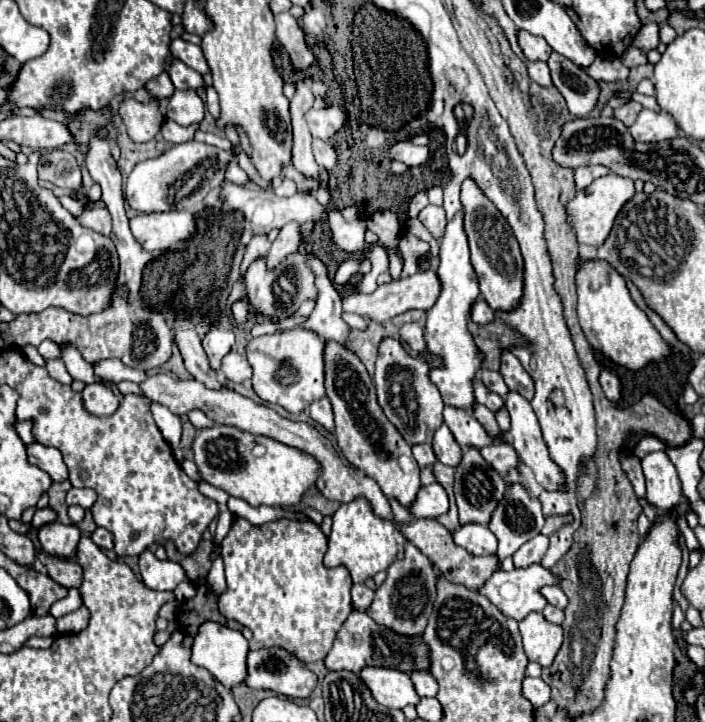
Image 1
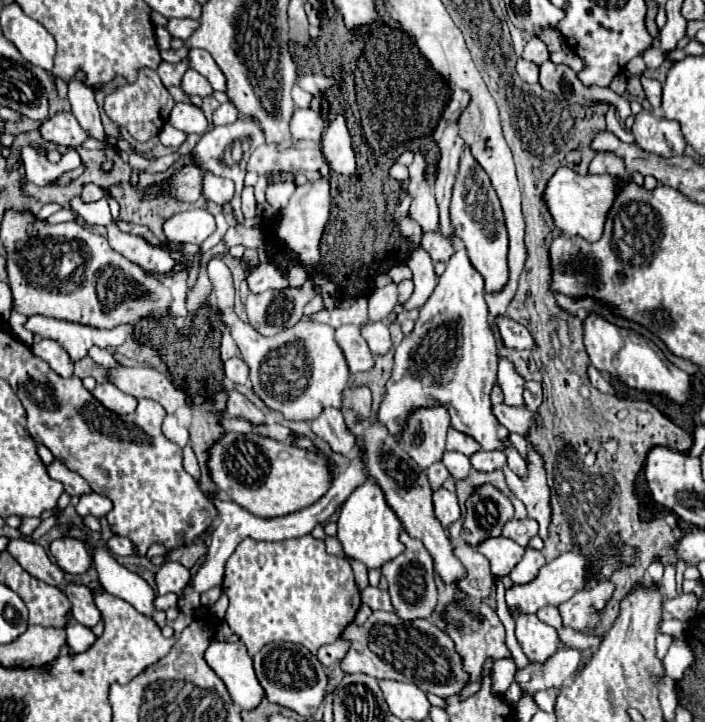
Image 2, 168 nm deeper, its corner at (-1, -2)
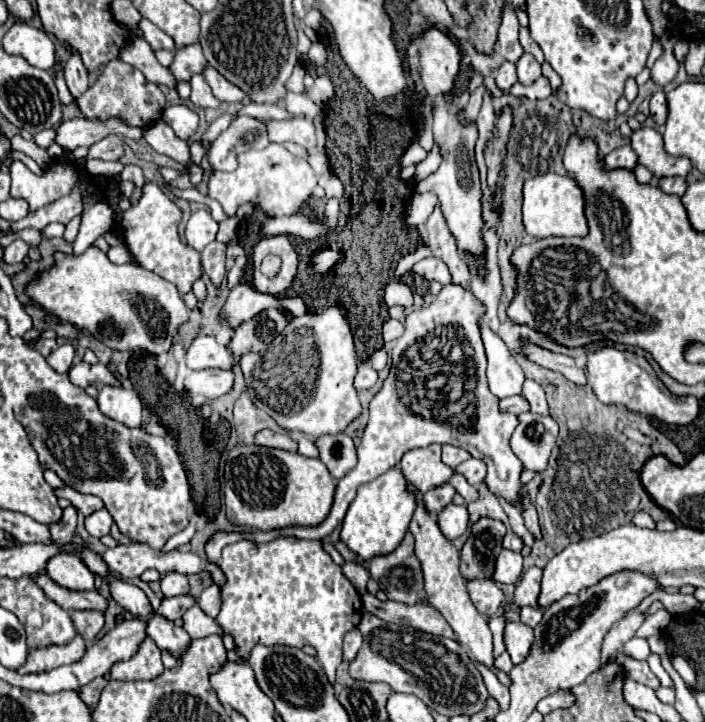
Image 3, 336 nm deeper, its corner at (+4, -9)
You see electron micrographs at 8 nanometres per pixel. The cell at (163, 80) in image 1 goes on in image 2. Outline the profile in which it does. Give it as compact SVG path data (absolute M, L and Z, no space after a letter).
M187 57L183 59L183 61L179 61L179 63L161 63L159 65L159 69L157 69L157 73L159 73L159 77L161 77L161 81L163 81L163 85L165 87L179 87L181 85L181 79L183 79L183 73L189 69L189 61L187 61Z

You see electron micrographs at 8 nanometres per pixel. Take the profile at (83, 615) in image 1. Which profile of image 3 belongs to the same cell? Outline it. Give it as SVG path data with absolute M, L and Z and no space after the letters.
M76 610L76 612L72 612L72 622L76 626L76 632L86 642L92 642L104 628L104 614L96 612L96 610Z

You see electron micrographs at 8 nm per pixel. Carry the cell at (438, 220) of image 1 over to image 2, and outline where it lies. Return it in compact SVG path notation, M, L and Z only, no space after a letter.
M439 231L427 233L423 237L423 241L421 241L421 247L429 253L429 257L431 257L433 263L439 263L439 261L447 263L451 259L451 253L455 253L453 245Z

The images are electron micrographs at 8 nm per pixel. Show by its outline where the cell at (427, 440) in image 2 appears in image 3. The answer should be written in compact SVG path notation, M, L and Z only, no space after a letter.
M432 444L428 448L416 448L402 456L402 474L424 494L426 490L444 484L454 474L452 468L444 466L441 459L442 446Z

